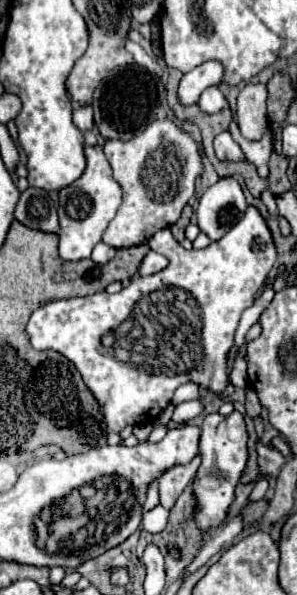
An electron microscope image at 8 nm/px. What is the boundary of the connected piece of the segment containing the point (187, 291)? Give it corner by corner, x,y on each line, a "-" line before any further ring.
249,207
245,217
231,227
223,239
201,251
183,249
169,229
157,231
147,245
169,259
163,271
149,277
133,277
131,283
115,295
101,291
87,297
51,301
35,309
25,327
33,349
53,349
77,367
83,383
93,391
101,407
107,429
113,433
121,433
127,425
157,421
161,411
171,403
175,389
183,383
197,383
201,389
215,389
217,393
229,385
227,363
231,359
239,317
253,305
255,295
261,291
277,259
271,231
255,207

